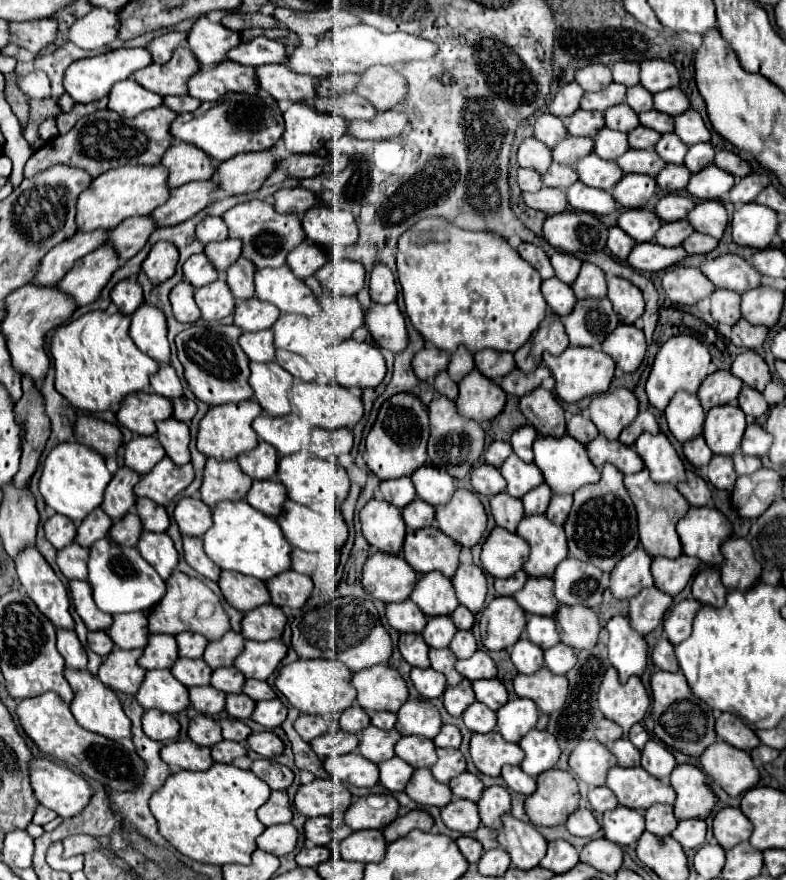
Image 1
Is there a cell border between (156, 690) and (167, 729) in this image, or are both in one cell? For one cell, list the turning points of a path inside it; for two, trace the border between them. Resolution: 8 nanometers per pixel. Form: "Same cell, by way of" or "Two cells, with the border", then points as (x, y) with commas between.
Two cells, with the border (146, 710), (158, 709), (159, 711), (164, 711), (165, 713), (176, 715)

